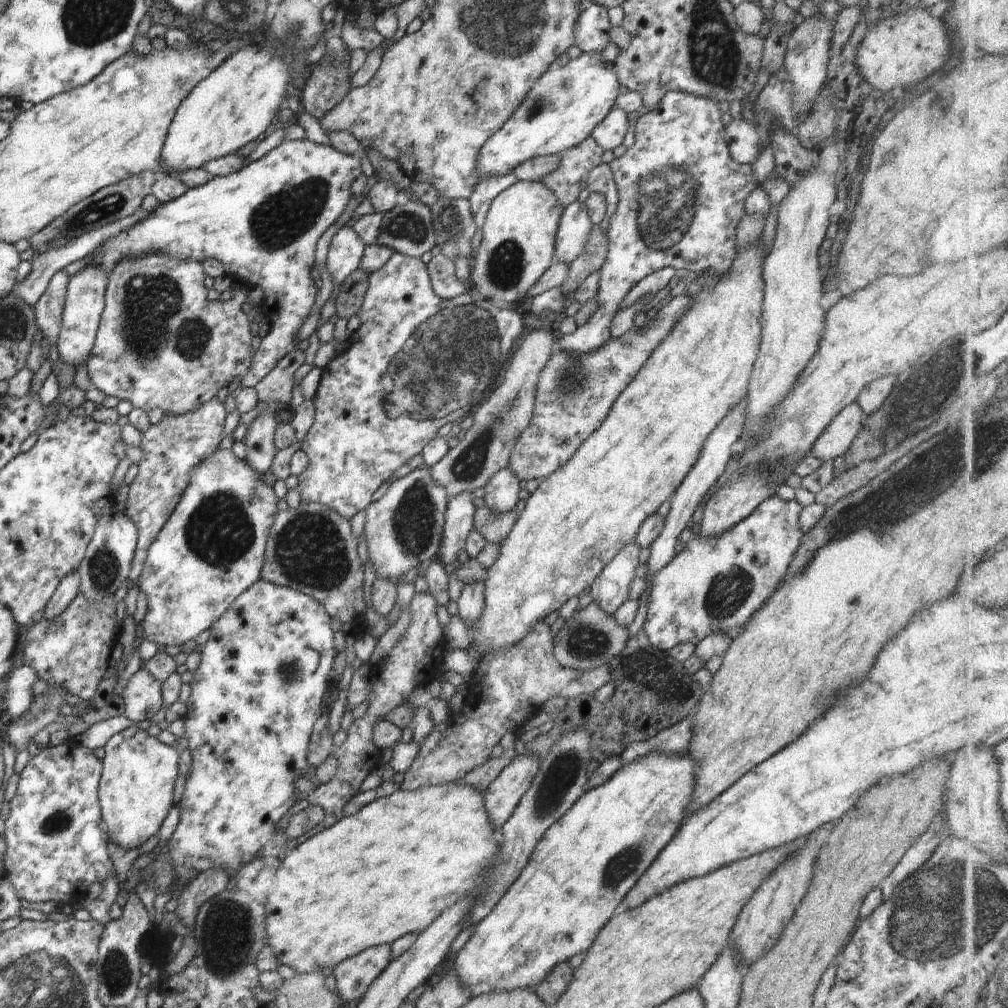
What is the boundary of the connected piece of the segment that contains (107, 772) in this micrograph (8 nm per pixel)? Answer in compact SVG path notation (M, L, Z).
M145 725L130 727L111 736L103 747L105 756L101 760L103 771L98 796L105 831L116 846L139 849L157 834L173 806L179 754L174 747L159 742L156 736L151 737Z

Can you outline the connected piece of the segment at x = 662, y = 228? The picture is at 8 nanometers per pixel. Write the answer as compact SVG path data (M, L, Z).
M668 91L658 106L642 116L639 116L634 124L635 128L635 142L631 148L626 149L626 152L620 157L615 158L608 165L611 168L614 182L619 190L619 203L616 207L616 212L609 220L609 228L607 238L609 240L608 254L606 262L599 270L600 280L598 280L598 292L595 296L598 306L595 306L593 315L589 318L588 322L579 326L574 332L567 335L561 335L556 341L556 346L564 349L571 355L589 355L591 352L597 351L597 348L604 346L610 336L610 322L614 318L616 312L621 308L621 303L625 299L627 292L643 278L649 274L663 269L664 267L672 267L674 270L688 270L689 272L718 272L720 275L729 273L733 266L737 251L737 242L735 239L735 228L741 221L741 218L746 214L744 211L744 200L756 187L761 186L754 180L751 165L743 165L736 162L729 153L726 141L724 140L724 127L720 119L721 111L717 107L717 103L713 100L697 97L696 95L684 91Z

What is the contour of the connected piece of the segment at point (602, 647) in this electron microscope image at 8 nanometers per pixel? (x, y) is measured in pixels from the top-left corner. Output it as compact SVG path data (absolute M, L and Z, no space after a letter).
M593 602L578 609L565 620L564 625L553 637L553 653L563 667L585 671L608 664L616 655L622 654L628 644L628 628L615 624L614 617L607 615L598 603Z

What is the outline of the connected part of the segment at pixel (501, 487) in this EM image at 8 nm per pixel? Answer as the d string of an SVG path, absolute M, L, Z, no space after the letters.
M508 468L496 471L482 493L485 506L495 513L512 511L520 498L521 480Z

